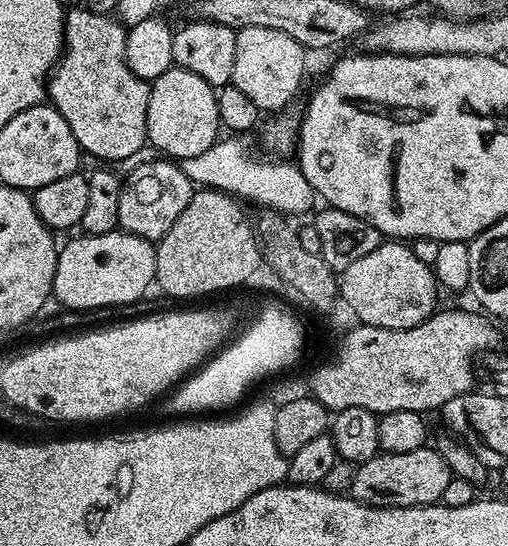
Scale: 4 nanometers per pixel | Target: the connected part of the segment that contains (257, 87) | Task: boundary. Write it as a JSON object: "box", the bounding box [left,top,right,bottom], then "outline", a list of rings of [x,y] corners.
{"box":[231,26,306,113],"outline":[[[246,26],[236,33],[231,87],[242,90],[242,94],[246,94],[246,98],[250,98],[250,102],[254,102],[254,106],[258,106],[261,113],[279,113],[287,109],[284,107],[299,94],[300,87],[304,84],[304,56],[306,56],[306,49],[298,42],[294,42],[290,34],[282,30],[269,30],[262,26]]]}

